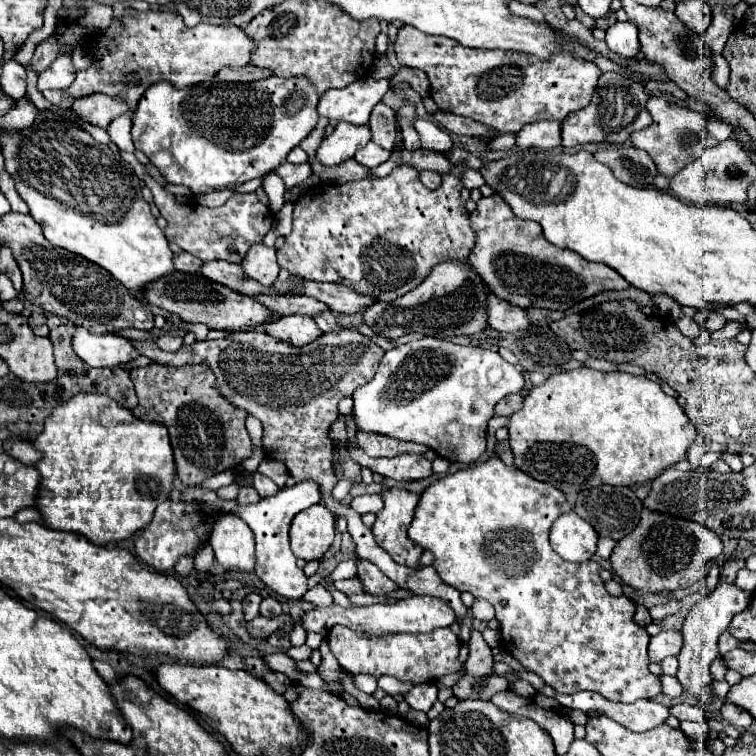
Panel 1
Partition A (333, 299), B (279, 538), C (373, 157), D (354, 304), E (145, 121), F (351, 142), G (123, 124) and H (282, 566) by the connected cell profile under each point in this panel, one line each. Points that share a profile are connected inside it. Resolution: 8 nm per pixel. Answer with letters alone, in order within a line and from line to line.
A D
B H
C
E
F
G

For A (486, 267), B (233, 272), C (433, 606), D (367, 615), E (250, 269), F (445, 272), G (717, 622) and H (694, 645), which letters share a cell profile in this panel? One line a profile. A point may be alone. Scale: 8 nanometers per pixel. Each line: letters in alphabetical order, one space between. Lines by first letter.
A
B
C D
E
F
G H

